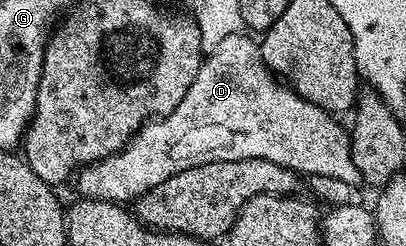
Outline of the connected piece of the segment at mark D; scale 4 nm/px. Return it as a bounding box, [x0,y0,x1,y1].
[74,34,361,202]

